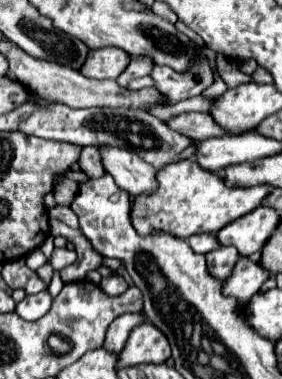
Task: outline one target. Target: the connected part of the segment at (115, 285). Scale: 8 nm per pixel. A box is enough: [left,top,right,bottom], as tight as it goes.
[100,275,130,295]

